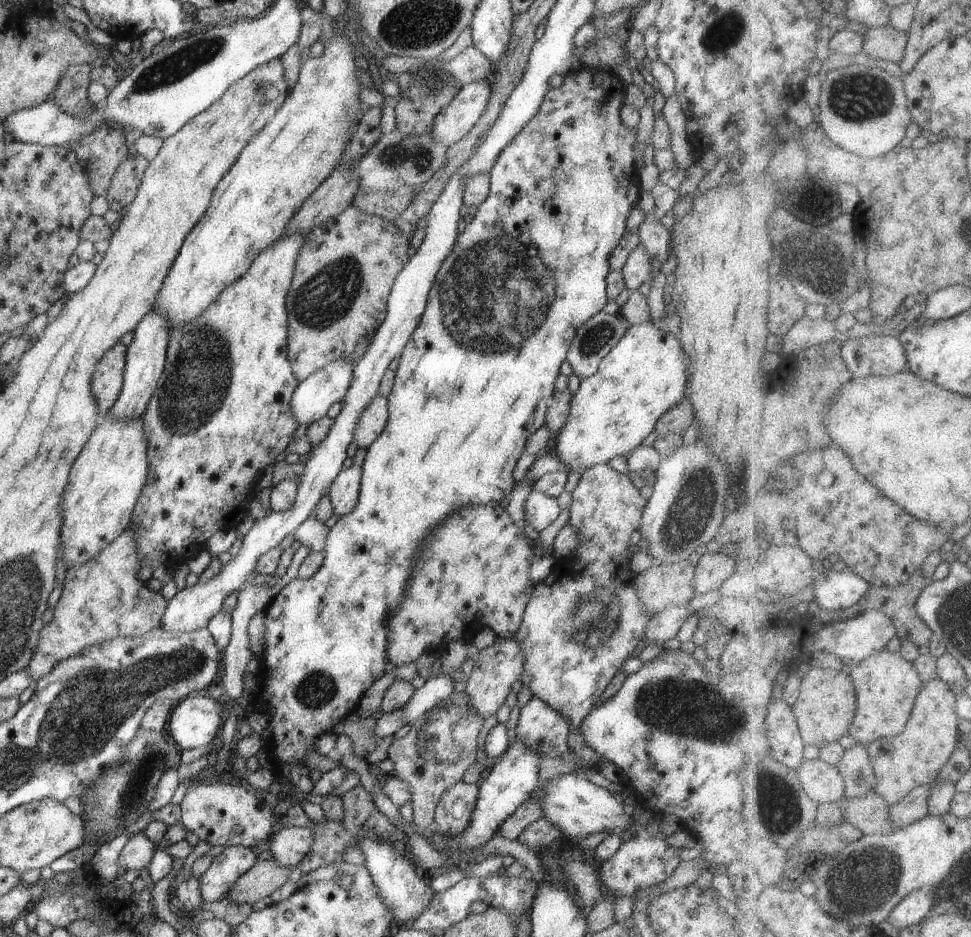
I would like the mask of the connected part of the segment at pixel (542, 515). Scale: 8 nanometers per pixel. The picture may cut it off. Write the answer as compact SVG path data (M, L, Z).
M532 490L525 502L524 525L530 524L534 526L534 530L540 532L552 524L560 512L560 506L555 498Z

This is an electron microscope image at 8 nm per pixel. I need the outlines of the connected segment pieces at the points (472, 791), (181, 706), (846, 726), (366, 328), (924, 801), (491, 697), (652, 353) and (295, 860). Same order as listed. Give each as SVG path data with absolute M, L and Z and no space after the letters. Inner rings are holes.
M459 780L453 784L438 801L435 808L437 830L446 836L455 837L467 829L479 791L478 784Z
M197 689L178 703L170 713L168 732L180 750L206 746L216 740L222 730L225 706L213 700L203 689Z
M822 666L822 668L814 668L814 670L804 678L803 684L804 690L802 690L800 702L796 704L796 714L798 714L798 720L800 720L804 740L806 740L808 744L814 744L822 748L822 746L828 743L835 743L838 742L838 740L842 740L846 734L850 735L852 725L855 723L856 717L859 714L858 689L853 676L843 671L836 672L836 670L828 670L826 666Z
M354 205L306 234L300 247L287 296L287 357L298 382L337 360L356 364L366 354L376 329L384 322L395 278L409 261L410 238L394 221L369 215Z
M931 784L918 786L904 800L891 806L891 819L898 829L906 828L931 814Z
M497 636L491 646L479 651L464 691L468 695L471 710L483 719L496 714L510 694L512 684L521 678L523 666L524 653L514 639L508 640Z
M652 318L646 323L640 325L629 326L624 336L612 347L612 350L608 352L606 356L601 360L596 374L589 376L588 378L581 379L580 386L574 395L571 396L571 403L567 421L563 424L563 427L558 433L556 438L556 457L562 464L567 465L574 472L580 472L582 474L585 470L596 465L606 465L609 460L612 460L614 456L626 456L631 453L635 447L641 444L642 440L655 430L655 424L657 420L668 410L672 408L674 404L679 403L685 397L688 382L688 366L686 366L687 357L683 355L683 349L679 344L679 338L677 335L667 334L664 331L658 329L655 324L655 320Z
M279 826L267 845L279 867L292 869L311 852L313 834L310 829Z

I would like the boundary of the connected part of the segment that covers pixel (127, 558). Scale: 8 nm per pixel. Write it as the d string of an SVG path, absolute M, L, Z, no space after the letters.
M131 528L116 537L86 564L68 567L53 618L41 630L39 644L26 670L34 682L48 674L60 661L80 655L88 647L118 637L140 637L161 626L167 600L136 578L141 568Z

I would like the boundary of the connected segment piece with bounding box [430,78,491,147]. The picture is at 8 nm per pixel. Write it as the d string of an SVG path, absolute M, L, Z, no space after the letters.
M491 79L463 85L436 115L430 134L449 147L466 136L482 116L491 95Z

